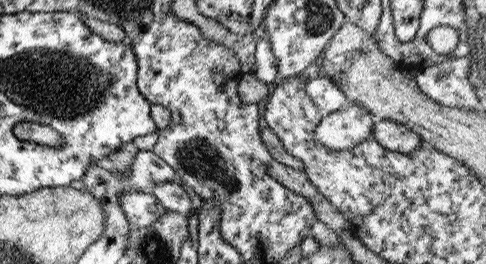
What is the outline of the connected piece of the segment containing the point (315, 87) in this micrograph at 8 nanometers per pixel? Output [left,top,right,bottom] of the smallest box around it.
[305,73,347,117]

